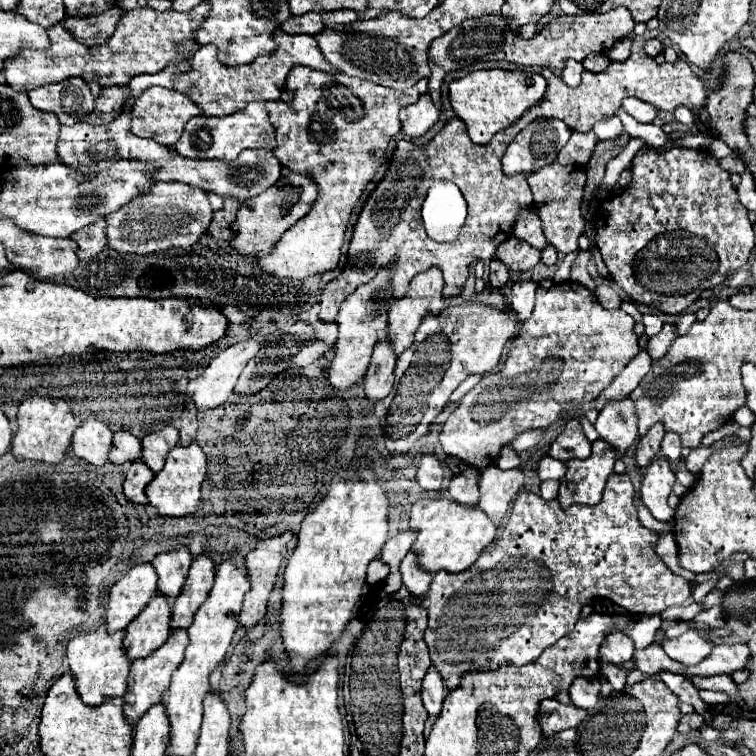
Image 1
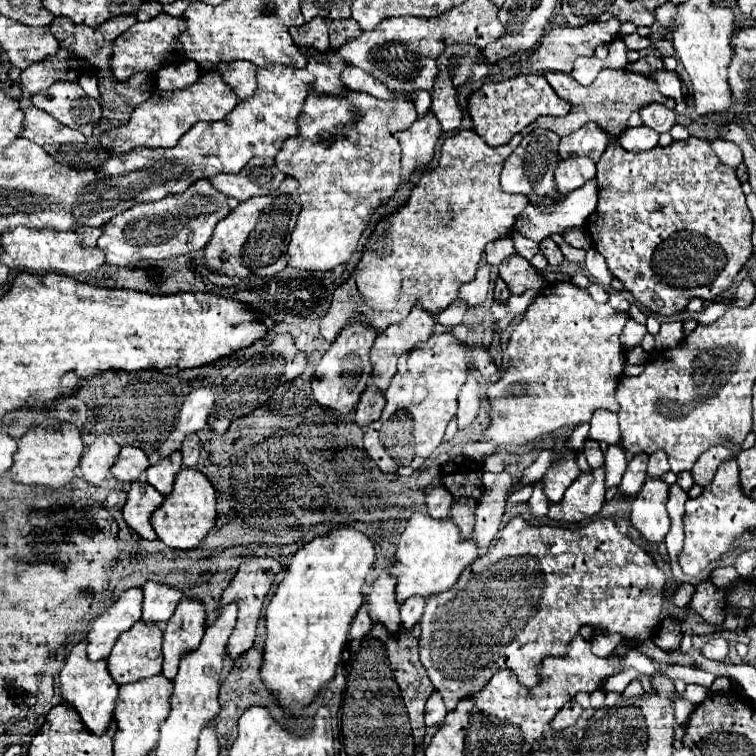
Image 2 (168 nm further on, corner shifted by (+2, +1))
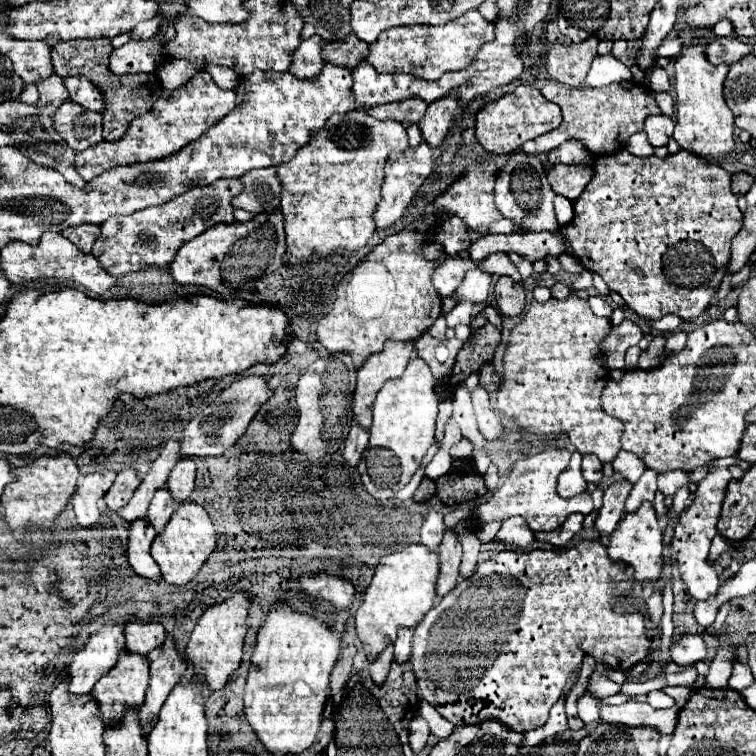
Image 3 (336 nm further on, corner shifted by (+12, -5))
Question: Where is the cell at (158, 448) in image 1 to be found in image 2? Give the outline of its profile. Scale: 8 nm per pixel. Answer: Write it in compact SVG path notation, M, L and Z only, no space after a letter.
M174 451L170 457L160 457L156 463L150 463L146 469L146 481L158 489L162 495L168 495L174 483L174 475L182 467L180 451Z

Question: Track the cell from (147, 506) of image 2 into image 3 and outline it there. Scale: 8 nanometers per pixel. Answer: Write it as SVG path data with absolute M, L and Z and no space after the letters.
M138 519L130 525L130 539L128 539L128 561L130 567L146 579L152 579L156 583L162 581L160 567L150 555L152 539L156 537L156 531L146 523L146 519Z

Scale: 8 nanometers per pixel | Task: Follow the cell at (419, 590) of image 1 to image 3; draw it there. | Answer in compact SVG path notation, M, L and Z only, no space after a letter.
M400 629L398 639L394 643L394 659L396 659L396 663L410 661L410 653L412 653L412 629Z

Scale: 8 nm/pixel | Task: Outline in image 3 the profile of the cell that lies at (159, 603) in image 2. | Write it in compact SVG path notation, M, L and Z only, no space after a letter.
M126 623L124 625L124 635L126 635L126 651L128 653L138 653L138 655L148 655L152 649L160 647L166 639L164 627L160 623Z

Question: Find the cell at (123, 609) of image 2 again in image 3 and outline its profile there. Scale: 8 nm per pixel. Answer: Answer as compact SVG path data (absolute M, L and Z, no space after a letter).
M104 625L96 635L90 637L86 647L72 657L68 675L68 691L72 695L86 695L92 691L94 683L104 677L120 657L124 649L124 627Z

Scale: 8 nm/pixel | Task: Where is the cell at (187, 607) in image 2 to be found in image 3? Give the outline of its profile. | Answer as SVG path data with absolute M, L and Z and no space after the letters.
M168 637L160 649L160 657L150 663L150 687L146 691L146 701L140 709L140 725L142 735L148 737L152 727L156 725L160 707L164 699L170 695L172 687L180 681L186 671L186 661L178 655L172 637Z

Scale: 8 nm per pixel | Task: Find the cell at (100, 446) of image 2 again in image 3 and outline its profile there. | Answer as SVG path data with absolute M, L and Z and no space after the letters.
M102 467L80 479L76 493L72 495L72 507L80 527L96 527L100 523L100 499L108 493L116 479L116 473Z

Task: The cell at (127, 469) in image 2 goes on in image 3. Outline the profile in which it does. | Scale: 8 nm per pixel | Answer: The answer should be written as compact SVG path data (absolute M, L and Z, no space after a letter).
M126 467L124 471L120 471L114 485L110 487L110 491L104 497L108 509L112 513L116 513L120 507L124 507L130 501L130 497L134 495L138 485L140 485L140 477L138 477L138 473L134 469Z

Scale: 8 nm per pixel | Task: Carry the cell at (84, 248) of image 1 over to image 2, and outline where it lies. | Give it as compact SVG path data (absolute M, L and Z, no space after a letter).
M80 227L76 233L78 233L78 237L80 237L84 247L96 247L96 241L102 235L102 229L100 227L98 229L94 229L94 227Z

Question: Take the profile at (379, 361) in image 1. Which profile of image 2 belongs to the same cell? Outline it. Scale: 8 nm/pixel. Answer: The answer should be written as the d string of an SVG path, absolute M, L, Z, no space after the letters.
M368 385L356 405L356 415L354 415L354 421L358 425L368 425L376 419L380 419L380 413L386 405L386 397L384 393L376 387L376 385Z

